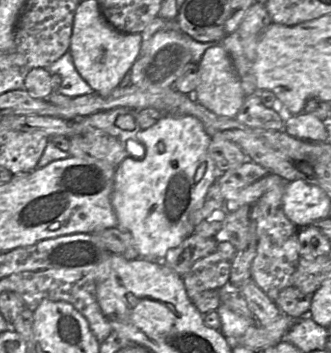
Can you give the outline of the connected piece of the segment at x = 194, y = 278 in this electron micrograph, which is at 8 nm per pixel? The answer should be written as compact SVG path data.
M216 250L199 259L183 277L186 293L191 301L202 292L219 289L229 282L231 262Z

